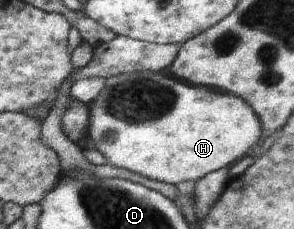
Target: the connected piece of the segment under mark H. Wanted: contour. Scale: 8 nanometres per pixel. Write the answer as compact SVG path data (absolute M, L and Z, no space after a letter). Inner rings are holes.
M134 71L107 78L88 111L88 136L96 142L97 150L107 158L108 164L174 185L184 180L197 181L208 173L231 167L258 149L265 136L259 116L244 99L222 90L187 83L167 71Z

